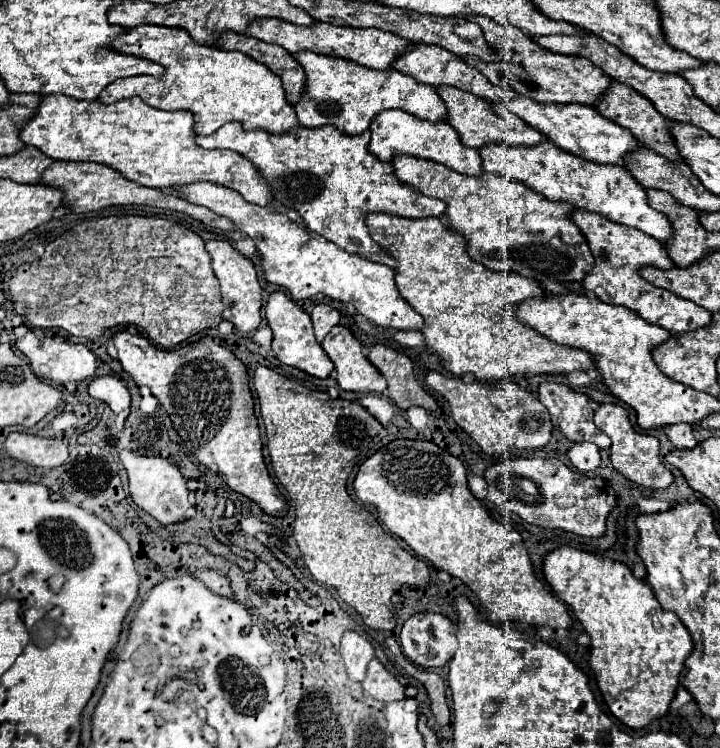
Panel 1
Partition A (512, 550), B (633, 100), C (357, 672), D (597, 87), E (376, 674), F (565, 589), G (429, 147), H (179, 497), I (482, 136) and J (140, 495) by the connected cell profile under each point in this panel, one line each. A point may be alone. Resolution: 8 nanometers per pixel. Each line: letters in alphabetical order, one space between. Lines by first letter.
A
B
C
D
E
F
G
H J
I

